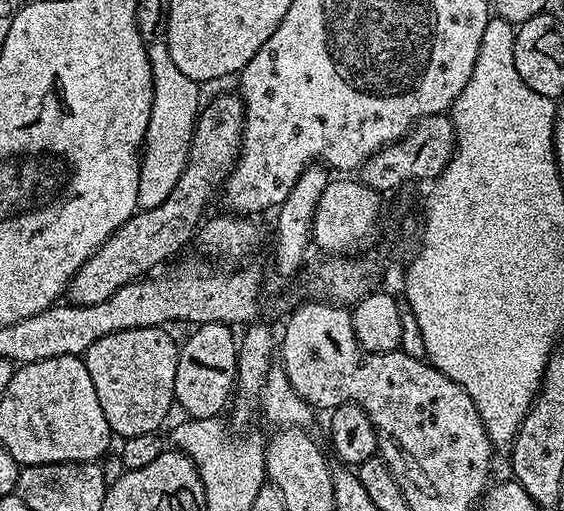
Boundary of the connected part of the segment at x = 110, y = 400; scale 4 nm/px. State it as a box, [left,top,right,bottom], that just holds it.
[82,327,180,438]

